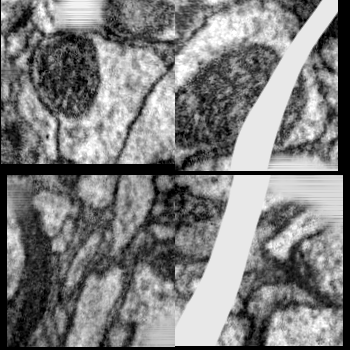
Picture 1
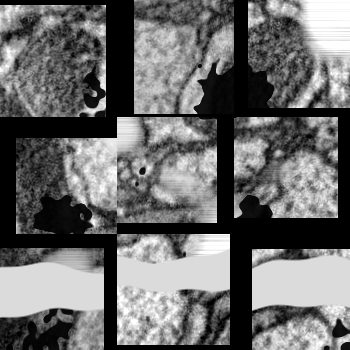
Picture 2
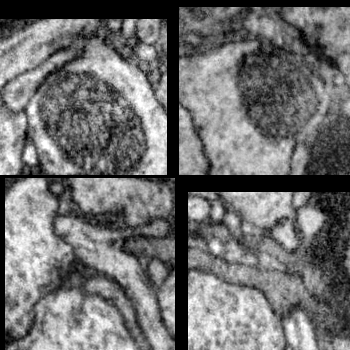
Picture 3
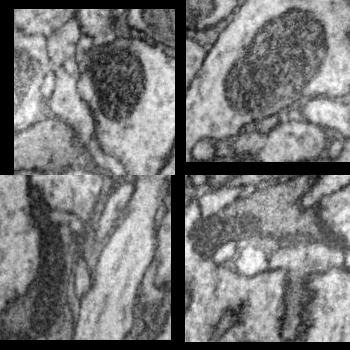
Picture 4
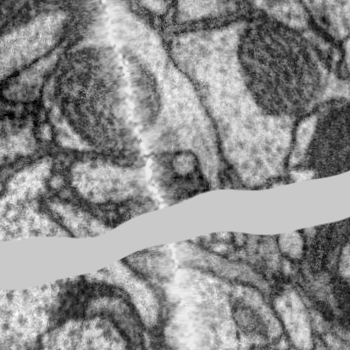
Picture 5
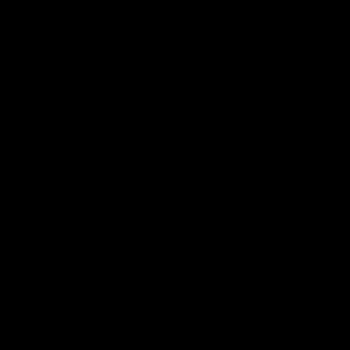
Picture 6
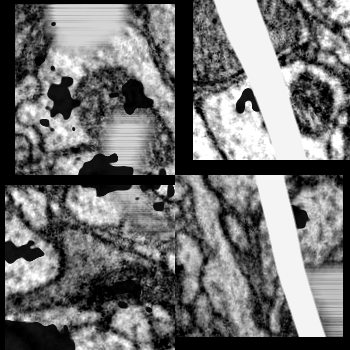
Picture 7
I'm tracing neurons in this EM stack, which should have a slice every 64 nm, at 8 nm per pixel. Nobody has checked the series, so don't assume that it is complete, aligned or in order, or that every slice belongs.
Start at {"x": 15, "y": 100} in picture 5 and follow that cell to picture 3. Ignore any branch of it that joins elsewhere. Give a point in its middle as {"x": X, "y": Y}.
{"x": 19, "y": 91}

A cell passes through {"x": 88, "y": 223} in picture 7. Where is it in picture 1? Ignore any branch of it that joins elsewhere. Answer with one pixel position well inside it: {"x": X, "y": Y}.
{"x": 222, "y": 180}

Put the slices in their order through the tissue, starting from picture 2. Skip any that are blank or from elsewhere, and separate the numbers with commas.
2, 3, 5, 1, 4, 7

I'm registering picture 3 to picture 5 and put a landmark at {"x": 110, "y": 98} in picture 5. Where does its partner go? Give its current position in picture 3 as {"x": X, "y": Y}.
{"x": 88, "y": 120}

